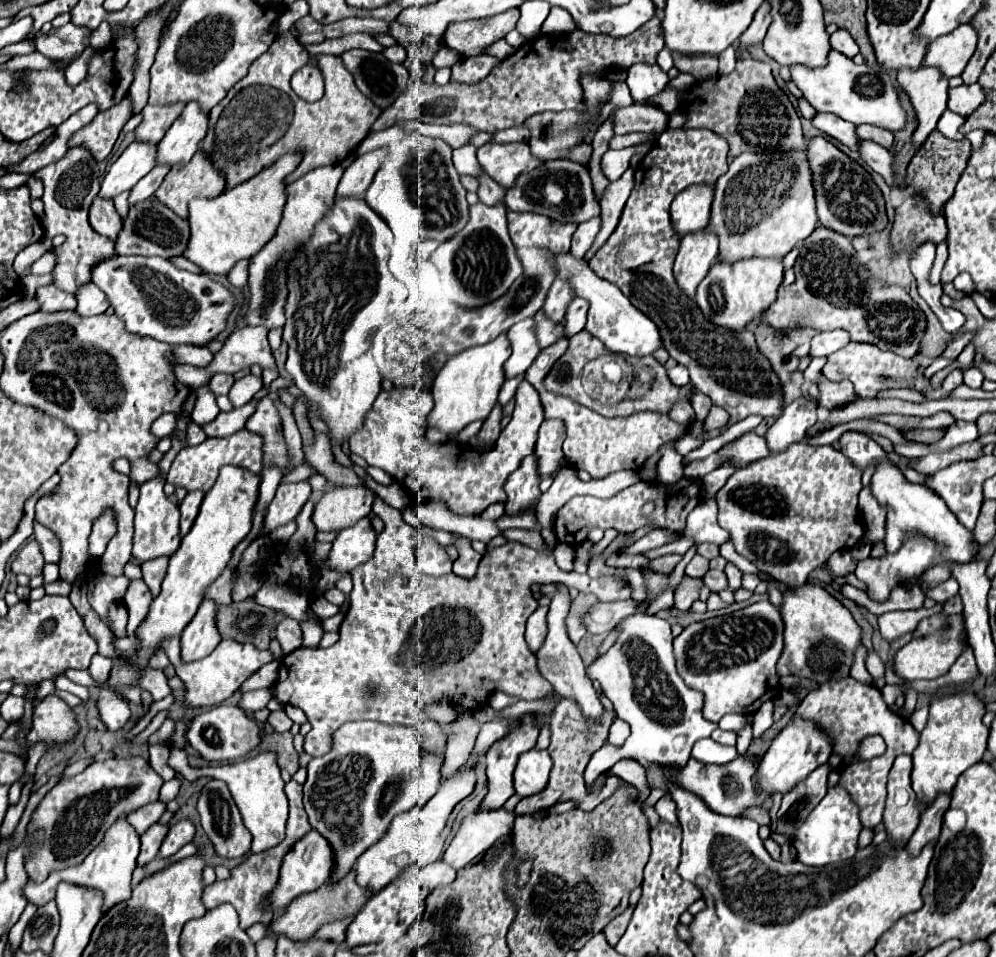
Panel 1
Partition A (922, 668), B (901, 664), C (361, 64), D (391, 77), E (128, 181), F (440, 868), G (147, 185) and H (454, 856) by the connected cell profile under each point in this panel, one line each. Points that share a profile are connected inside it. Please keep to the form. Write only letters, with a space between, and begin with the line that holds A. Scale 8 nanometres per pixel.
A B
C D
E
F
G
H

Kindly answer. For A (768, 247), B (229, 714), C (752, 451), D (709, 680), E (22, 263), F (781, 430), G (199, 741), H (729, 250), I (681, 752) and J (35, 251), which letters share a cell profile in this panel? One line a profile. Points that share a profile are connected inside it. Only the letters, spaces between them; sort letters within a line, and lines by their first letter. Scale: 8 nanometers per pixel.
A H
B G
C
D
E J
F
I

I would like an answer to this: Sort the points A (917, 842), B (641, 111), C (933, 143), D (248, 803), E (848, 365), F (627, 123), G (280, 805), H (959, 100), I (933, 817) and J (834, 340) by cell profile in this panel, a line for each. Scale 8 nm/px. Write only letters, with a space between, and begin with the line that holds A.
A I
B F
C
D G
E
H
J

